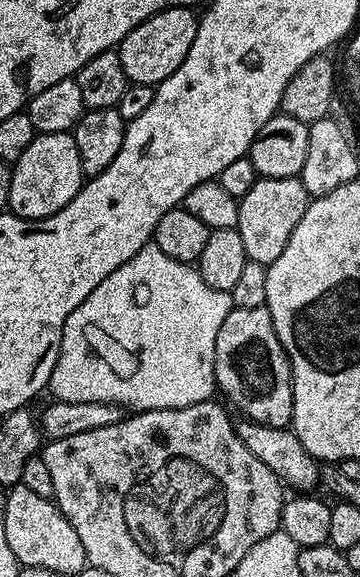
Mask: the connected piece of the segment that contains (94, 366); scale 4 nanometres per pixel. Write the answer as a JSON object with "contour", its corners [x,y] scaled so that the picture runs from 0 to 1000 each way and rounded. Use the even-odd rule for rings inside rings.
{"contour":[[[408,423],[375,449],[319,463],[197,546],[175,567],[175,588],[133,679],[186,698],[308,698],[358,712],[494,709],[564,698],[594,686],[597,588],[619,553],[647,536],[647,510],[597,504],[564,490],[564,477],[528,454],[453,442],[431,423]]]}

